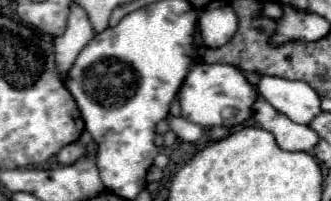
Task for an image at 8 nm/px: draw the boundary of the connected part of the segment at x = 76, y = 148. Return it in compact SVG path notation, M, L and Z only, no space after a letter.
M75 141L75 143L65 145L65 147L57 153L57 161L59 161L61 165L71 165L71 163L79 161L83 155L85 155L85 145L79 143L79 141Z

